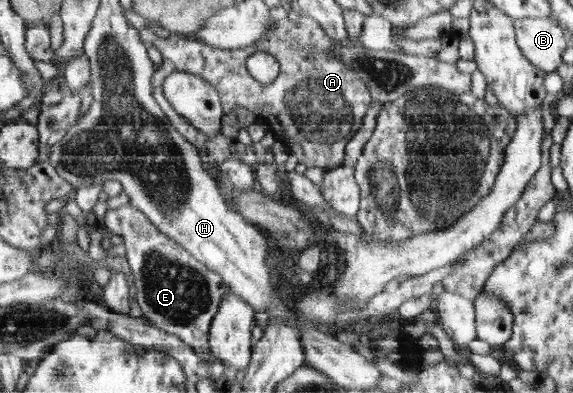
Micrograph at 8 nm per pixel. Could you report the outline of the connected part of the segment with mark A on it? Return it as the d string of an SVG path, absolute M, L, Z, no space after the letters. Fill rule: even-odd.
M288 17L273 20L271 31L263 35L260 42L247 48L215 48L201 42L199 39L187 40L183 34L175 33L169 38L161 38L149 29L141 29L141 37L145 45L154 45L161 51L164 58L163 67L154 77L154 88L163 86L166 77L175 71L192 73L207 80L217 92L221 94L221 104L224 106L224 113L231 113L235 108L251 109L257 118L262 118L274 134L275 140L283 143L289 154L299 157L301 163L307 168L321 167L326 170L333 170L345 164L345 146L356 136L356 133L365 123L365 116L373 107L373 94L368 85L346 66L341 57L333 55L333 40L327 36L327 32L321 26L320 21L314 17L301 20L289 20ZM255 53L272 54L279 61L280 76L276 84L266 86L258 82L250 73L247 67L247 60Z

